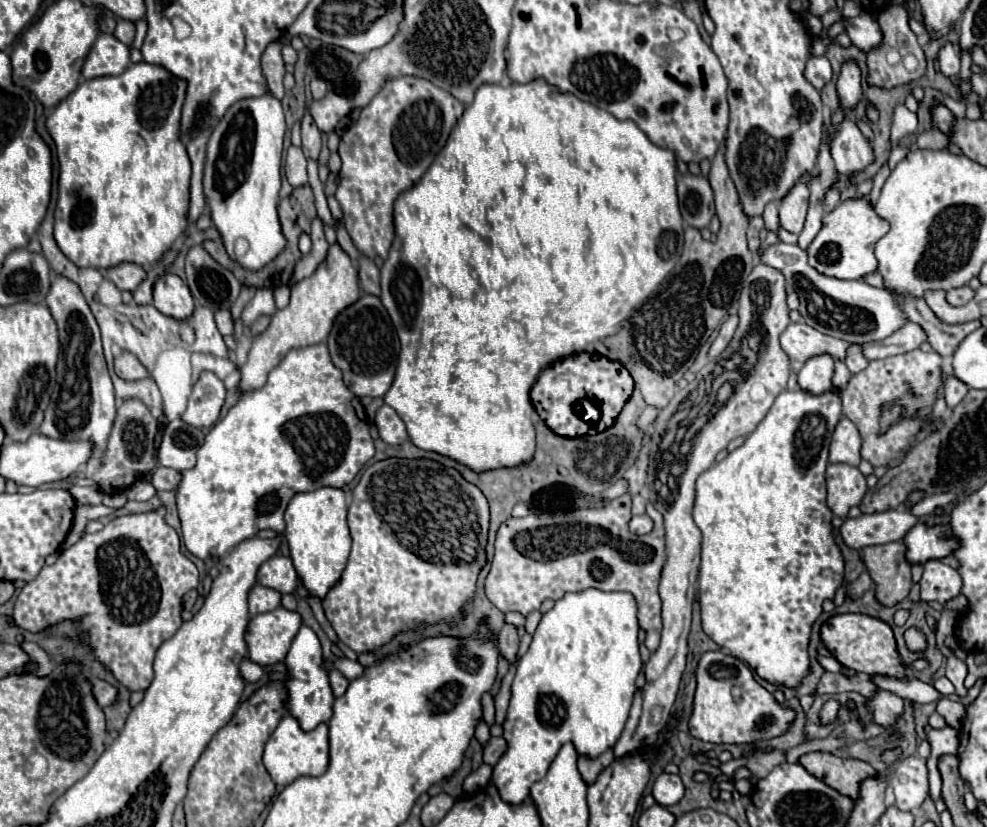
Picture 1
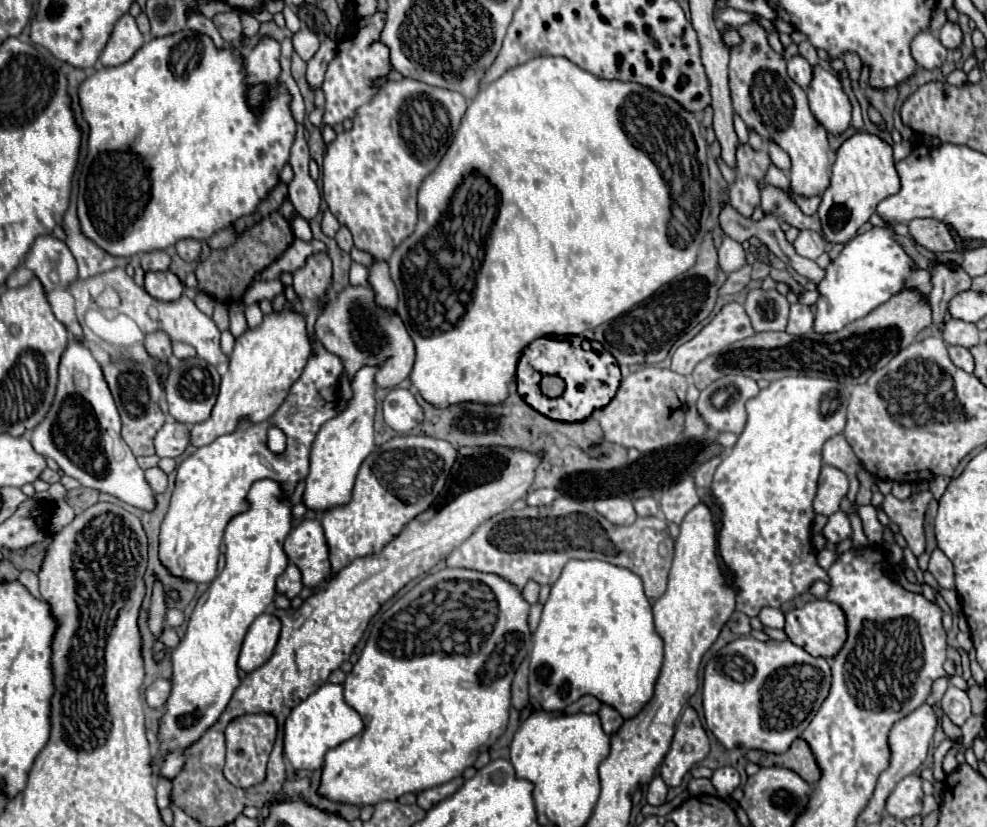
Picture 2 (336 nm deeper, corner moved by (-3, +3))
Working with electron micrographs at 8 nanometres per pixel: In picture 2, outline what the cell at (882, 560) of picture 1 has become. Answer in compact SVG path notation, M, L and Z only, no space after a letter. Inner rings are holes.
M920 491L904 501L894 495L886 495L882 501L882 509L890 517L892 523L900 527L900 533L908 541L908 547L918 557L924 553L924 513L932 499L930 491Z

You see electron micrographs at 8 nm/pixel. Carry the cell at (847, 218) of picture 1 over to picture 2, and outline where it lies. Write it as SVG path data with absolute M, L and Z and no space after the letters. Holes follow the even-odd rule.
M856 131L838 147L832 165L830 185L824 191L822 203L818 207L824 239L832 243L848 243L856 235L858 227L862 227L876 211L876 205L898 191L900 179L892 157L892 147L878 135L872 135L868 131Z

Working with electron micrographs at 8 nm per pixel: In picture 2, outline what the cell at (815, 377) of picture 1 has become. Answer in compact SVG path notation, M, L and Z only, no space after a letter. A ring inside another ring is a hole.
M888 223L886 227L872 227L870 231L848 241L840 255L828 263L824 281L818 283L820 297L816 301L814 331L840 331L844 325L866 317L878 305L886 303L890 297L904 289L918 291L924 299L928 299L932 291L932 277L926 269L920 269L896 241L892 223Z

